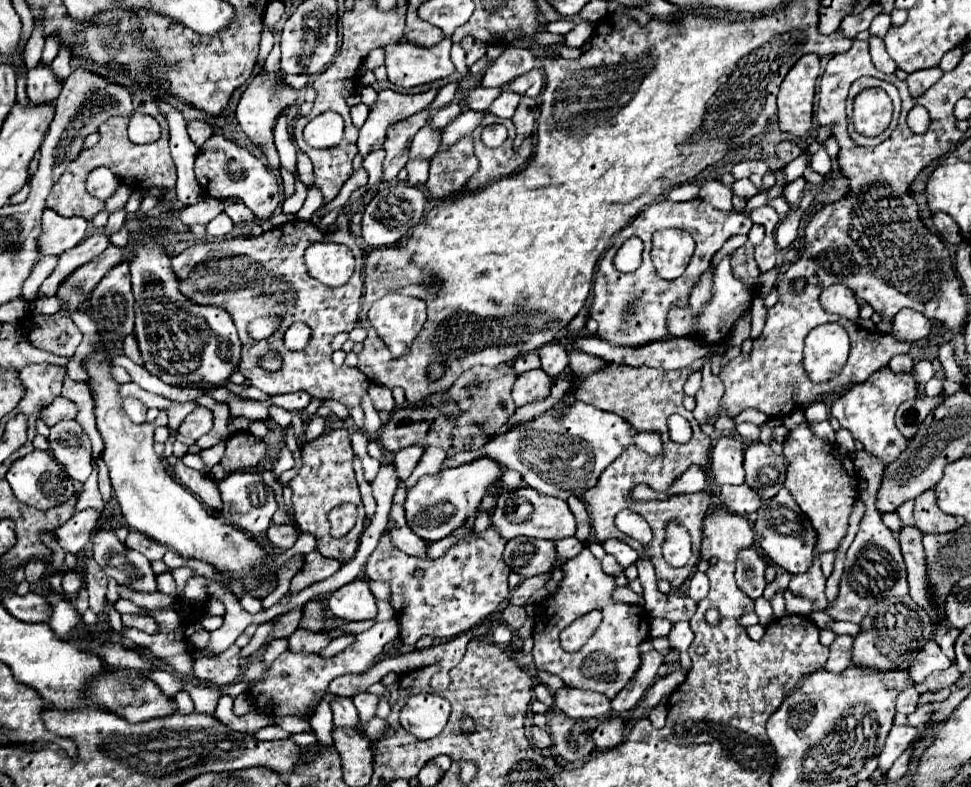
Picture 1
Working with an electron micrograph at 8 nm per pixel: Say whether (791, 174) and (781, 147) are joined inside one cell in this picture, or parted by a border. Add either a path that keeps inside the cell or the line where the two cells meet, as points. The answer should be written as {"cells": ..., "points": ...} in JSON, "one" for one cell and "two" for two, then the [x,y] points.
{"cells":"two","points":[[786,163],[790,163],[795,157],[798,157],[804,150]]}

